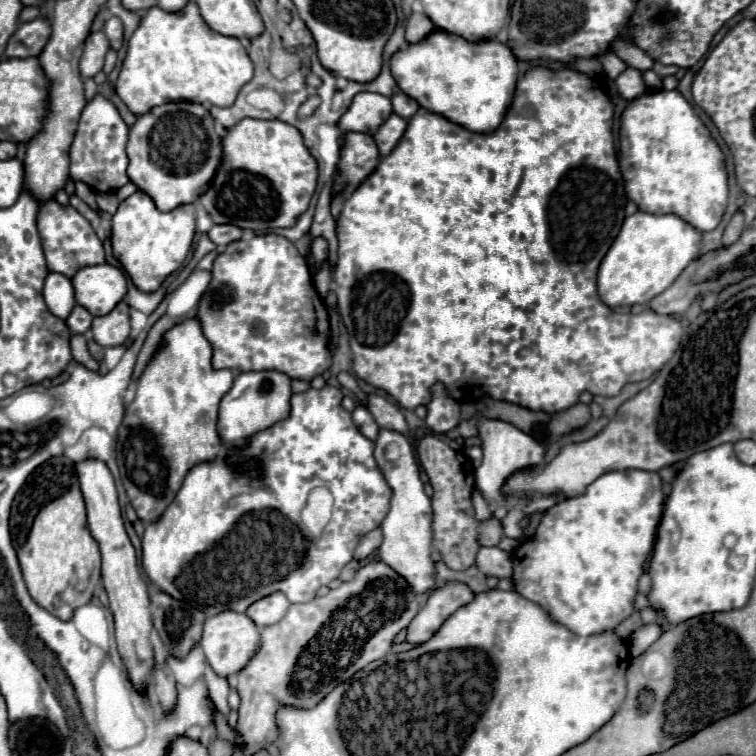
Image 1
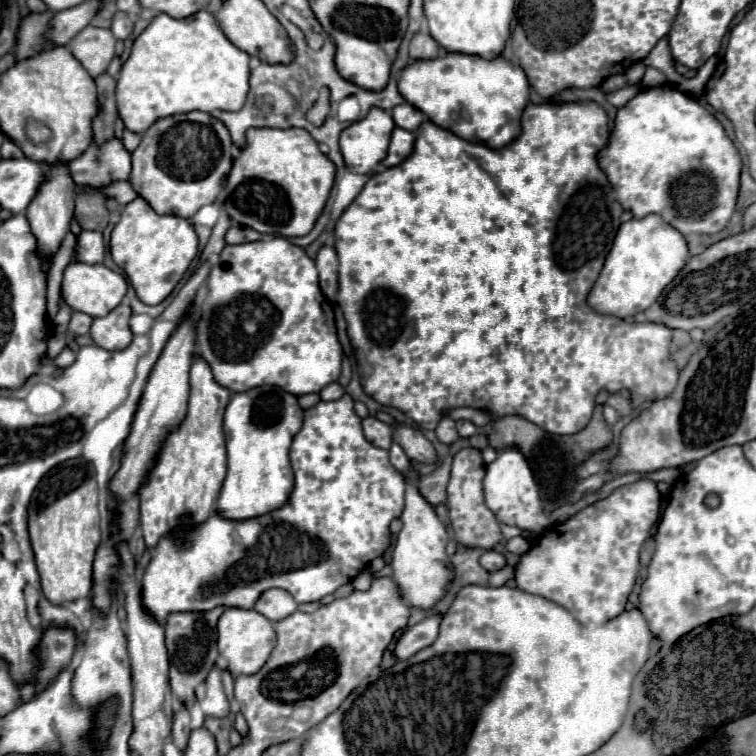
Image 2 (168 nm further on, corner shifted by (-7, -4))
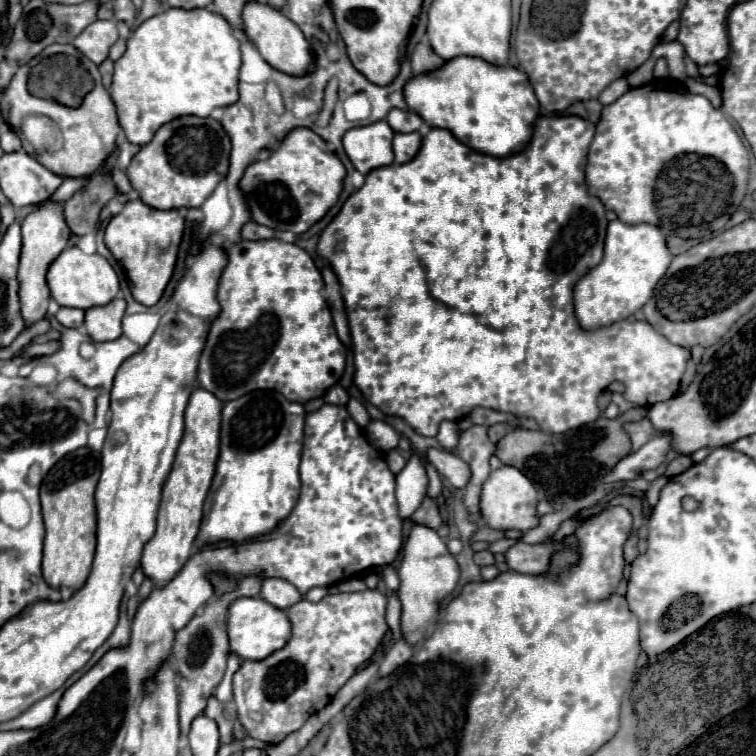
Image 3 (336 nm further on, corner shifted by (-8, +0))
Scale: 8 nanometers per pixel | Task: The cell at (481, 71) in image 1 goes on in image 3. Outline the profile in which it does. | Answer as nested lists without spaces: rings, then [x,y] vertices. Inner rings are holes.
[[[458,56],[440,70],[414,76],[406,84],[404,96],[410,110],[418,112],[430,128],[446,128],[468,148],[496,158],[518,154],[526,148],[540,108],[524,72],[512,66],[496,68],[470,56]]]

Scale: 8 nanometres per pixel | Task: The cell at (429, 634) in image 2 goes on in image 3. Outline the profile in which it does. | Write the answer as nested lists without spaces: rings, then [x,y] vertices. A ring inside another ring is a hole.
[[[398,640],[382,658],[382,664],[380,664],[380,676],[388,676],[390,672],[394,672],[398,666],[402,666],[412,654],[412,646],[406,644],[404,640]]]

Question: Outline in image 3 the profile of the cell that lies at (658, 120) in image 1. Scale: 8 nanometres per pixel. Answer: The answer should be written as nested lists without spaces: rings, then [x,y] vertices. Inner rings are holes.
[[[648,84],[630,88],[616,102],[602,108],[588,152],[586,186],[624,224],[644,222],[658,226],[666,236],[704,238],[722,230],[744,200],[748,168],[750,156],[742,138],[722,110],[714,108],[708,98],[686,90],[660,90]]]

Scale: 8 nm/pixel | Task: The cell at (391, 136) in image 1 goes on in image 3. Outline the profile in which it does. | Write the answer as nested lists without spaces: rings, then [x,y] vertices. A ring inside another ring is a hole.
[[[410,132],[410,134],[394,134],[394,142],[392,142],[392,148],[394,148],[394,162],[396,164],[404,164],[408,160],[412,160],[418,152],[422,144],[422,136],[418,132]]]

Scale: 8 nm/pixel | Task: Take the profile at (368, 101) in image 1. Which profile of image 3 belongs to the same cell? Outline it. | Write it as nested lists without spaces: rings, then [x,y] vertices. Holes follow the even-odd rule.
[[[374,122],[368,126],[352,128],[344,134],[344,150],[360,174],[368,174],[374,168],[394,162],[392,140],[394,132],[388,122]]]

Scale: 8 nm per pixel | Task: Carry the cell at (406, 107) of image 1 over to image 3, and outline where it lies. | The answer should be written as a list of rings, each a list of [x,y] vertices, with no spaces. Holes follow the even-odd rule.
[[[390,110],[386,122],[394,132],[416,132],[422,126],[422,118],[412,110]]]

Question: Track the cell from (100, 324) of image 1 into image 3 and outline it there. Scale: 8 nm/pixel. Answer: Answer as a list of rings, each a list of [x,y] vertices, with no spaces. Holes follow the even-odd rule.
[[[114,298],[110,304],[88,308],[84,316],[84,326],[88,336],[94,342],[108,342],[122,336],[122,316],[126,310],[126,302],[122,298]]]

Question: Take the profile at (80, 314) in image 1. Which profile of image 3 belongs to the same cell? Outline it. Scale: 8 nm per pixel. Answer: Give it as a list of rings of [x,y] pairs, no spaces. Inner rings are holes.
[[[60,308],[56,312],[56,320],[64,328],[78,328],[84,322],[84,312],[78,310],[78,308]]]

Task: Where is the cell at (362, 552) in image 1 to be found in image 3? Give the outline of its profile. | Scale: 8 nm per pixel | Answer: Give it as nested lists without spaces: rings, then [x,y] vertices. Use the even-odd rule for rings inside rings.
[[[412,454],[406,466],[396,474],[396,500],[400,508],[400,516],[406,520],[420,506],[426,496],[428,474],[420,460],[420,456]]]

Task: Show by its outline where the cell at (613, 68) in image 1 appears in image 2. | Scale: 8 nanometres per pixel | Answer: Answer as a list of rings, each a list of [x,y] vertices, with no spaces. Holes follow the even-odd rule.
[[[615,74],[615,76],[611,76],[609,80],[605,80],[605,82],[601,84],[601,90],[609,92],[609,90],[623,88],[623,86],[627,86],[627,78],[625,78],[625,74]]]

